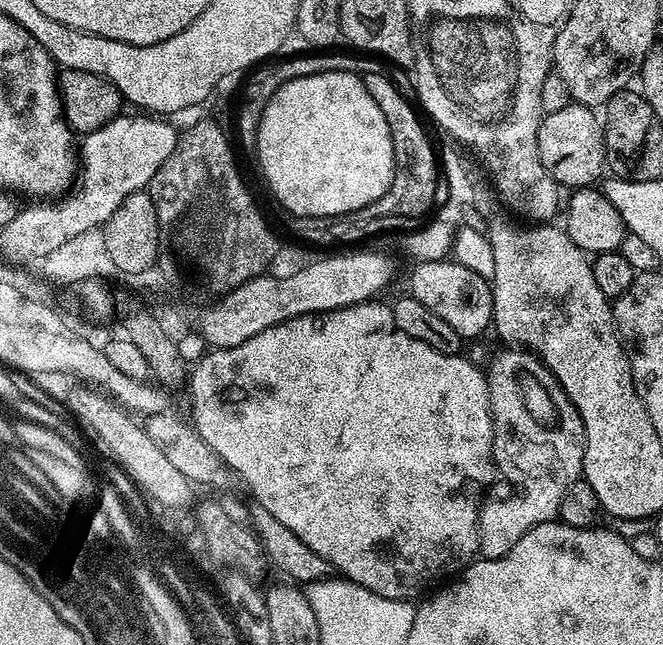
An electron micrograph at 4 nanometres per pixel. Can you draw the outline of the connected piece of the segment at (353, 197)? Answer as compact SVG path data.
M319 72L310 74L306 78L294 78L286 82L270 98L266 110L260 119L260 125L256 131L256 147L254 149L256 160L260 163L260 172L264 175L264 180L268 183L268 188L272 191L272 196L289 212L289 217L315 217L339 216L344 218L349 212L358 211L359 208L374 202L388 192L388 187L395 181L395 158L394 146L390 138L390 126L374 98L370 98L370 90L366 90L363 79L355 72Z

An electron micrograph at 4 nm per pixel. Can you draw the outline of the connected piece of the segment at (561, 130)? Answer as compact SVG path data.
M574 102L562 110L547 113L541 119L536 137L538 158L556 179L557 185L568 187L568 190L586 188L595 185L595 180L599 181L605 175L604 126L601 117L591 107Z

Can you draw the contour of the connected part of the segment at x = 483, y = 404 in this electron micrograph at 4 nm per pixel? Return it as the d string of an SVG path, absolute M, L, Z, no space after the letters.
M365 302L363 304L355 304L349 308L339 308L333 312L322 312L315 316L299 316L293 320L287 320L281 324L270 326L266 330L262 330L262 334L254 334L254 338L250 338L246 342L242 342L242 346L234 346L233 348L218 348L209 351L199 360L199 363L191 369L190 385L192 384L192 416L190 423L196 432L209 444L209 446L233 469L244 484L248 483L248 488L252 491L252 496L257 505L265 507L266 510L274 514L279 522L288 526L306 544L315 554L320 554L326 562L332 564L333 569L341 577L353 580L355 584L362 585L366 590L370 590L374 594L378 594L382 598L390 598L391 600L411 600L415 601L416 596L423 597L425 595L424 588L428 588L431 584L439 585L444 575L448 578L455 577L464 571L469 564L477 559L480 551L479 536L479 518L481 509L478 507L478 500L464 493L464 487L467 484L488 484L492 479L497 479L498 473L494 460L494 442L495 426L491 416L490 406L490 384L486 379L485 373L480 373L464 354L458 356L447 356L446 354L438 354L438 350L433 350L431 346L426 346L426 342L418 342L414 338L410 338L410 334L406 334L406 330L398 330L398 326L394 322L394 314L391 307L387 303L376 304L380 302Z

